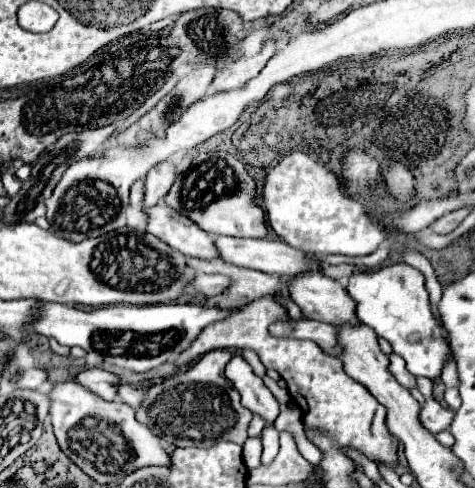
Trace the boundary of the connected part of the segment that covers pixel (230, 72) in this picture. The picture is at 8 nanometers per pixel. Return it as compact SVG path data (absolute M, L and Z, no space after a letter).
M273 39L265 41L263 49L257 55L253 55L253 57L241 57L229 69L225 69L223 73L219 73L219 77L213 79L215 89L217 91L229 91L229 89L243 87L245 81L249 81L251 77L255 77L267 65L267 61L275 55L275 51L277 51L277 43Z

